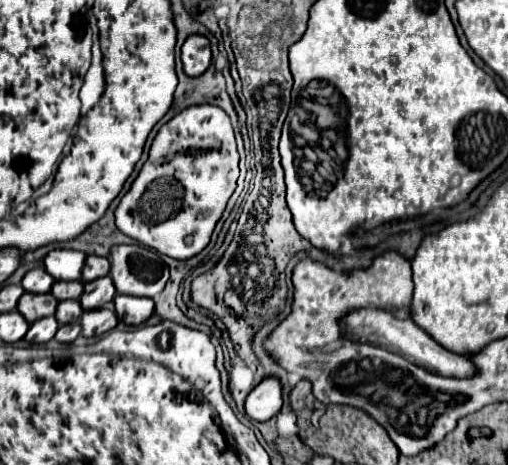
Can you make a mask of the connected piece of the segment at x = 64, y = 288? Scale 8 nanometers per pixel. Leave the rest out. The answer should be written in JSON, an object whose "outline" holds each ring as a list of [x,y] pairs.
{"outline":[[[55,281],[51,293],[59,299],[81,299],[83,295],[83,283],[81,281]]]}

